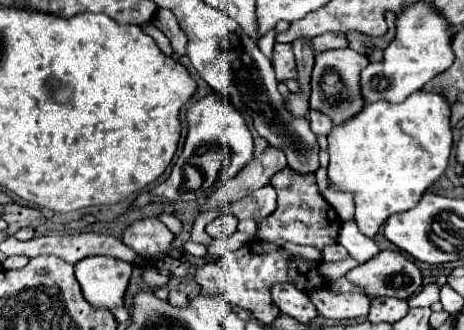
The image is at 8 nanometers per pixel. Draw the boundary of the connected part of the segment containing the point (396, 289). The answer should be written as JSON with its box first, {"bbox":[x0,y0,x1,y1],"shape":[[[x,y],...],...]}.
{"bbox":[346,251,422,299],"shape":[[[380,251],[378,255],[374,255],[372,259],[368,259],[366,263],[354,267],[352,271],[346,273],[346,279],[350,283],[354,283],[356,287],[364,289],[366,295],[370,297],[398,297],[398,299],[408,299],[410,295],[414,295],[420,285],[422,285],[422,275],[420,269],[414,265],[414,261],[410,261],[406,255],[402,255],[400,251]]]}

